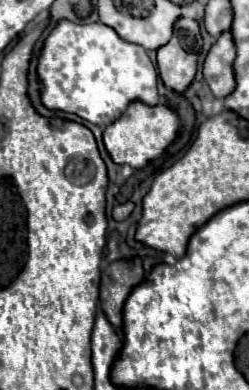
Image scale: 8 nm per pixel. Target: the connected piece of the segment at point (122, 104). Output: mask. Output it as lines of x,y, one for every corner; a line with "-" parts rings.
57,21
39,51
37,77
41,83
41,103
47,109
73,113
99,127
117,121
133,101
151,107
159,103
158,74
145,49
123,41
117,31
105,23

